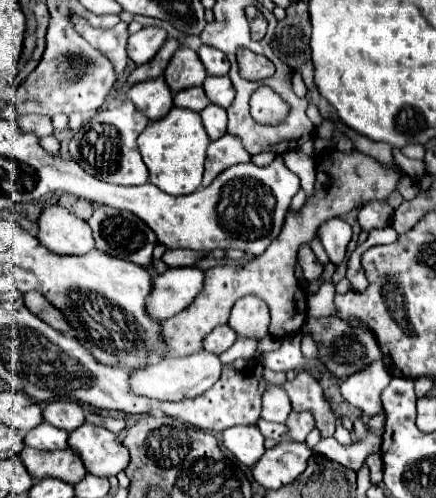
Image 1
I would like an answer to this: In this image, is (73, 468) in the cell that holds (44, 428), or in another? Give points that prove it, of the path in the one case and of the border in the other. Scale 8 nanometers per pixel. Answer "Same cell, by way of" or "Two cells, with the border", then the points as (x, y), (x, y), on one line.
Two cells, with the border (26, 446), (33, 449), (40, 449), (43, 451), (56, 451), (68, 448)

